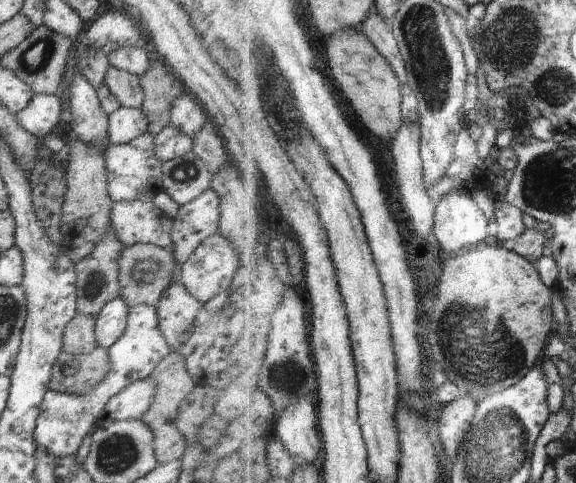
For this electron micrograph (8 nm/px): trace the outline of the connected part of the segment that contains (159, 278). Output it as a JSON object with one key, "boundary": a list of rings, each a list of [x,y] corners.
{"boundary":[[[136,244],[122,249],[118,265],[119,297],[126,302],[126,305],[146,304],[156,307],[158,300],[163,296],[162,292],[172,283],[172,271],[177,263],[171,249],[152,244]]]}

